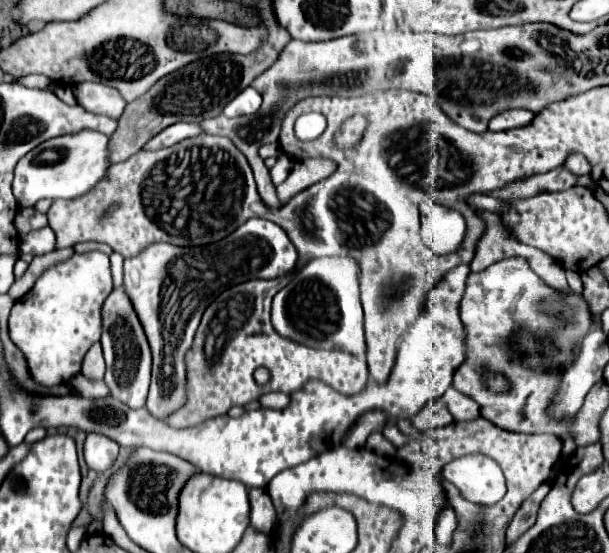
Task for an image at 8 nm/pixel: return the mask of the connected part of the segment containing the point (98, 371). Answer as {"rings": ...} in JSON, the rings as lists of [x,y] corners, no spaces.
{"rings":[[[94,344],[82,360],[82,374],[88,380],[102,380],[104,378],[104,358],[100,344]]]}

